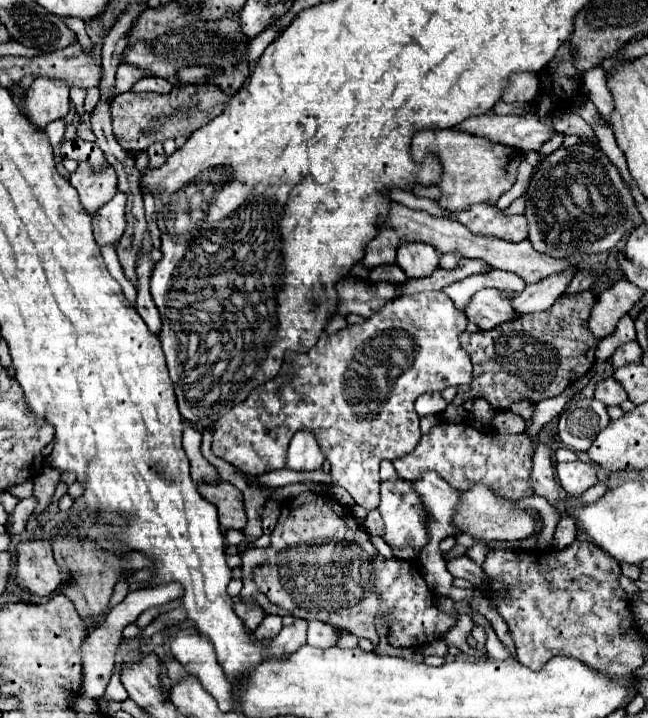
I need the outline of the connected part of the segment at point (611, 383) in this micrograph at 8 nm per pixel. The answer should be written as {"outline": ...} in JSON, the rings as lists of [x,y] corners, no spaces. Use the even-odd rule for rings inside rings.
{"outline":[[[606,377],[598,383],[594,397],[600,399],[604,405],[622,405],[628,399],[628,393],[614,377]]]}

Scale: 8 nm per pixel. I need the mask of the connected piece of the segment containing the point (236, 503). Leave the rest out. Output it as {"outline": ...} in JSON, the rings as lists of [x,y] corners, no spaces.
{"outline":[[[200,481],[198,491],[204,499],[216,505],[220,525],[224,529],[244,529],[246,527],[246,509],[244,509],[244,495],[232,483],[220,481]]]}

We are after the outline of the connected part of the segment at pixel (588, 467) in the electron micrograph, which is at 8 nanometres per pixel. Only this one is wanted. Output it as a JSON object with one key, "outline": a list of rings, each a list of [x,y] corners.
{"outline":[[[584,461],[558,463],[556,465],[556,475],[560,479],[562,489],[568,495],[580,495],[598,481],[594,463],[584,463]]]}

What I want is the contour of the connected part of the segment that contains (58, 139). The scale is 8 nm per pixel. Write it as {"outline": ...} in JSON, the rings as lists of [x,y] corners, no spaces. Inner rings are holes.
{"outline":[[[62,119],[52,121],[52,123],[44,129],[44,133],[46,133],[50,145],[52,145],[52,147],[58,147],[58,145],[62,143],[62,139],[64,139],[64,121],[62,121]]]}

